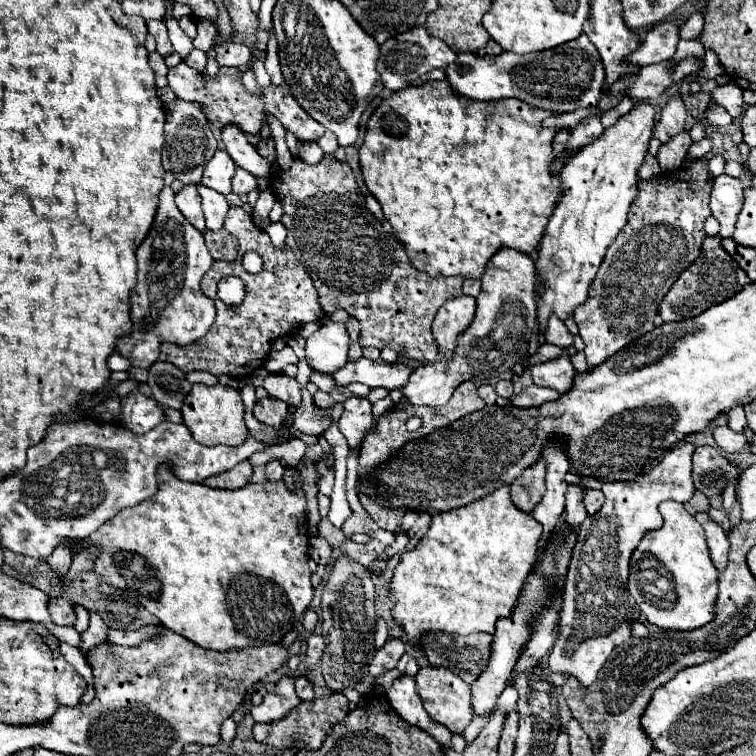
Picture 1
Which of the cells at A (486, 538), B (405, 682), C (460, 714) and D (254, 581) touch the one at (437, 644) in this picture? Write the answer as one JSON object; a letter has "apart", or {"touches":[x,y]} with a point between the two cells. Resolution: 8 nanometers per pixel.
{"A":{"touches":[452,633]},"B":"apart","C":{"touches":[451,671]},"D":"apart"}

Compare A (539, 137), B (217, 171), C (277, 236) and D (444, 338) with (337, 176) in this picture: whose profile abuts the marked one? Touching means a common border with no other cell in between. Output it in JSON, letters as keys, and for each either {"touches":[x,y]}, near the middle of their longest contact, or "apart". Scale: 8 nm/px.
{"A":{"touches":[418,269]},"B":"apart","C":{"touches":[286,231]},"D":{"touches":[434,318]}}

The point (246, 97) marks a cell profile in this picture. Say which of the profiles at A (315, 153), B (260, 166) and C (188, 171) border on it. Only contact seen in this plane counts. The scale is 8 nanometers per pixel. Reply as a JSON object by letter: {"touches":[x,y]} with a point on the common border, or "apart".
{"A":{"touches":[306,141]},"B":{"touches":[235,126]},"C":{"touches":[199,104]}}

